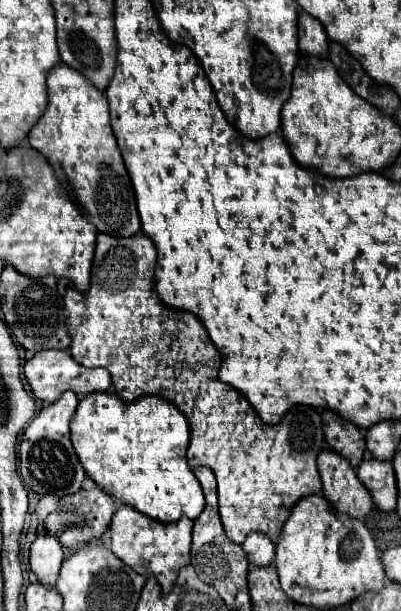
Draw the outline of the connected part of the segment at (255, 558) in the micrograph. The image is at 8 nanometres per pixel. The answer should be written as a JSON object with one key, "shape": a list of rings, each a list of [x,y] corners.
{"shape":[[[251,532],[247,536],[247,540],[243,542],[243,550],[245,550],[249,562],[253,562],[257,566],[271,564],[273,556],[275,556],[275,544],[271,542],[271,538],[263,536],[261,532]]]}

